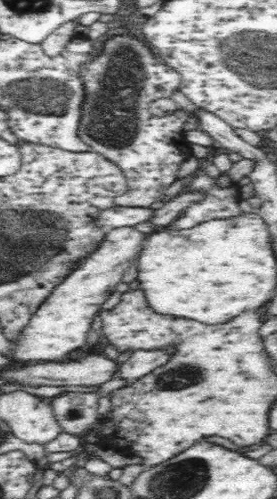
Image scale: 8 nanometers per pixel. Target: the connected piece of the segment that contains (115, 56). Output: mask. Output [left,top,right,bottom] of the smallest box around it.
[78,34,192,186]

